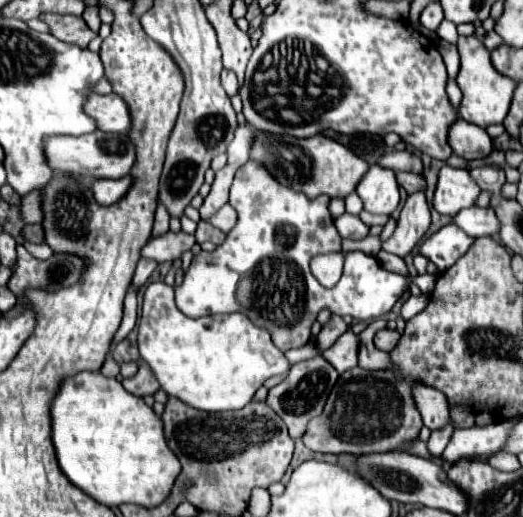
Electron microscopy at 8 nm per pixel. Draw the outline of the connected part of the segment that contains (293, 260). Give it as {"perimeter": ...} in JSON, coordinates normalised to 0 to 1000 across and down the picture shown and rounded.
{"perimeter":[[[472,311],[453,327],[438,369],[438,397],[453,408],[449,439],[434,451],[430,466],[411,485],[377,489],[354,524],[350,547],[335,555],[338,594],[369,617],[407,605],[468,605],[488,629],[518,644],[522,663],[537,679],[549,679],[560,671],[579,671],[591,660],[591,636],[602,625],[610,602],[629,598],[637,609],[671,609],[679,621],[713,621],[740,609],[778,555],[771,532],[732,520],[713,493],[702,493],[694,485],[660,489],[660,516],[648,547],[633,559],[614,555],[614,547],[591,524],[591,505],[614,489],[652,485],[652,458],[625,404],[629,381],[610,377],[602,385],[587,385],[587,377],[541,362],[511,331],[511,323],[503,323],[503,315]]]}

